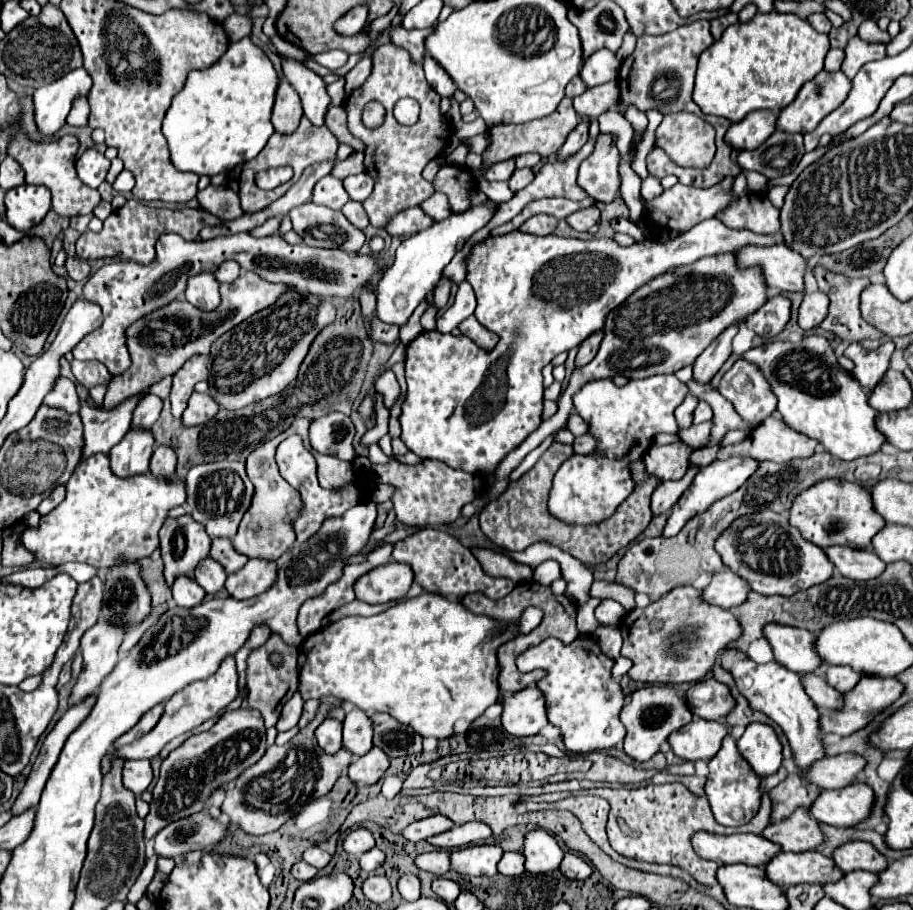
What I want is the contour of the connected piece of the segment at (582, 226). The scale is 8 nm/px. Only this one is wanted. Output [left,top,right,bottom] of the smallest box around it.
[565,206,601,232]

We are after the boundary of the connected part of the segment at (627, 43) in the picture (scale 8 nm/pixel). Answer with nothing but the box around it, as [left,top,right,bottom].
[617,32,637,62]

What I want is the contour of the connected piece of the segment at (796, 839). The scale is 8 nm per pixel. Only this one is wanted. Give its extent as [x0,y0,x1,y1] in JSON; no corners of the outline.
[761,808,823,852]

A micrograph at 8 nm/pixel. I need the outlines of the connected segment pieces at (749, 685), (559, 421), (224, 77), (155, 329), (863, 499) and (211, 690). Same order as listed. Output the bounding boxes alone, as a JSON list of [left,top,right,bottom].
[[721,648,825,770],[489,254,767,498],[163,38,279,176],[103,272,293,408],[789,480,885,548],[119,656,237,760]]

